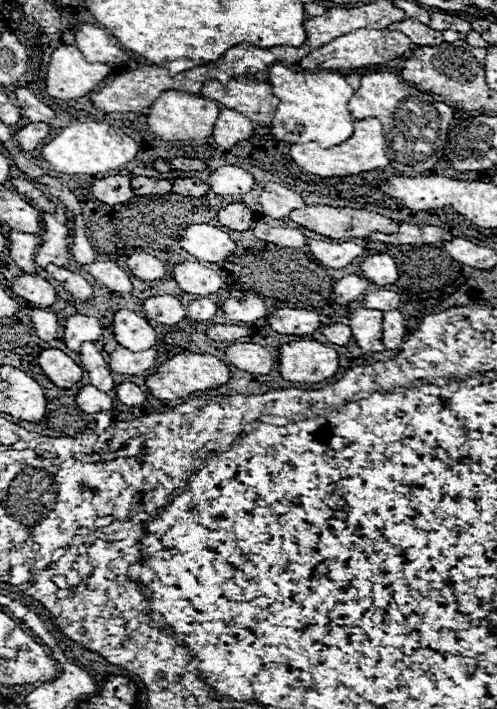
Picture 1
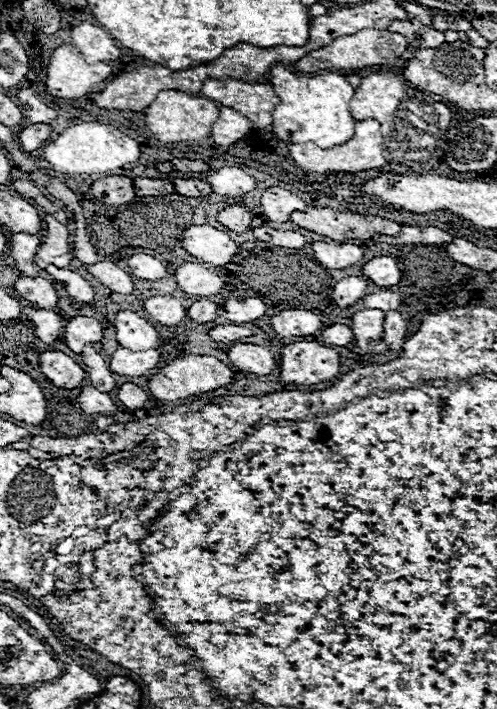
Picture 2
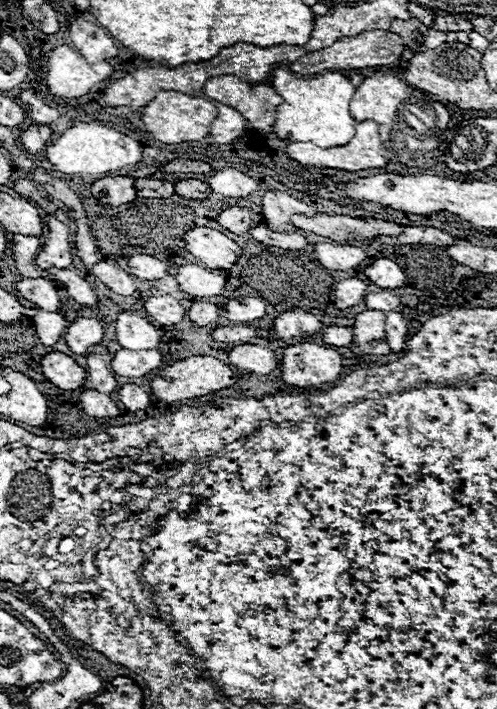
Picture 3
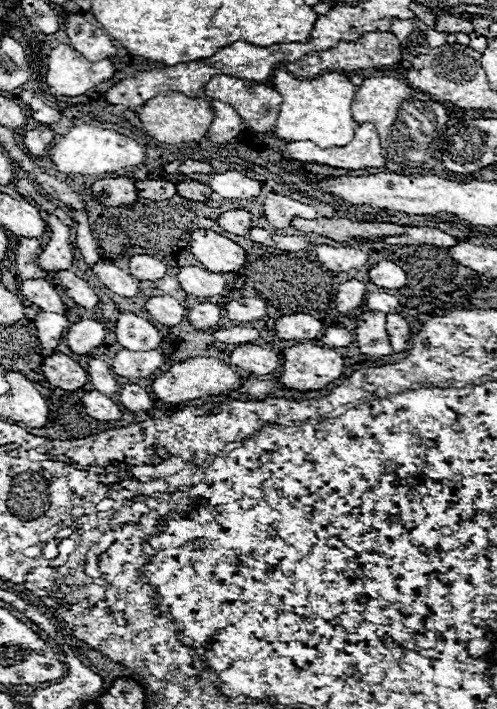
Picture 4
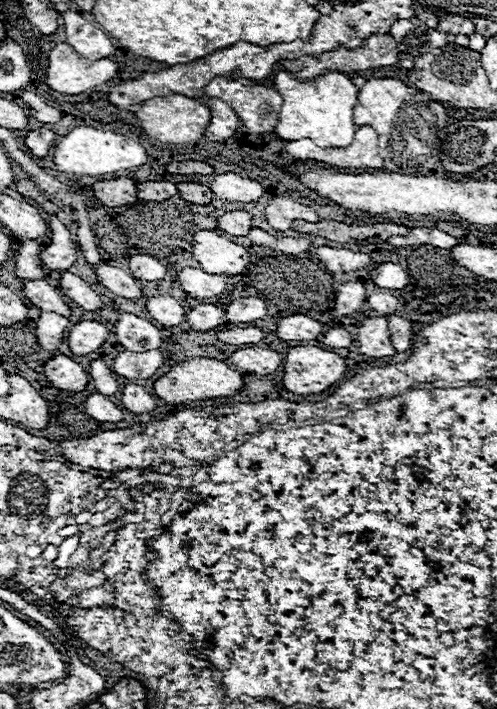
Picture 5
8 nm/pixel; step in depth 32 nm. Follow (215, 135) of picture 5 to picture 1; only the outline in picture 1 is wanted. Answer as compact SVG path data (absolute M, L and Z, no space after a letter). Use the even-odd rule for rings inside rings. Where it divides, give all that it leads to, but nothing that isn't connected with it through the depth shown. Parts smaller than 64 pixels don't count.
M220 108L220 118L214 124L212 138L222 148L232 148L240 140L248 140L254 136L254 122L230 108Z

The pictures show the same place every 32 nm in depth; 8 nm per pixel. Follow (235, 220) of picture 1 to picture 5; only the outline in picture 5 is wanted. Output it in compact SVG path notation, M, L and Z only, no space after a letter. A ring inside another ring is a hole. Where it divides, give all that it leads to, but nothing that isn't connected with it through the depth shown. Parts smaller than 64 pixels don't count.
M234 210L234 212L224 212L218 218L220 230L232 234L232 236L246 236L252 228L252 216L244 210Z

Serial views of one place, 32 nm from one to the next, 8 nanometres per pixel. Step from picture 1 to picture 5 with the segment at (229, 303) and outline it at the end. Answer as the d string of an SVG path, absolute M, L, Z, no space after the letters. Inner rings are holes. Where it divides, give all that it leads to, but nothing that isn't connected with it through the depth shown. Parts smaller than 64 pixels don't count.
M240 298L226 306L226 318L234 324L238 322L254 322L266 316L266 304L262 298Z

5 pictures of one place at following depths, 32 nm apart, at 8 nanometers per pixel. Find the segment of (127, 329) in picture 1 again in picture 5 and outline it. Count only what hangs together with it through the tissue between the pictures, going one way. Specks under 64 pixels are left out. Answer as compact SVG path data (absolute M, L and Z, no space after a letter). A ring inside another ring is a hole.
M128 312L118 318L114 332L116 332L118 344L122 344L126 350L146 352L146 350L160 348L162 344L160 330L154 324L150 324L146 318L140 318Z

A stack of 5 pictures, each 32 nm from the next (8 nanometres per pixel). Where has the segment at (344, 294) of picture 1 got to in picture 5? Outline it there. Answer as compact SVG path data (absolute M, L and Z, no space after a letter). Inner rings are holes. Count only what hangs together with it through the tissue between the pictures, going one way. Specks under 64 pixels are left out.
M352 280L346 284L340 284L338 294L336 294L336 310L344 316L350 316L352 312L362 310L366 302L366 288L362 282Z

